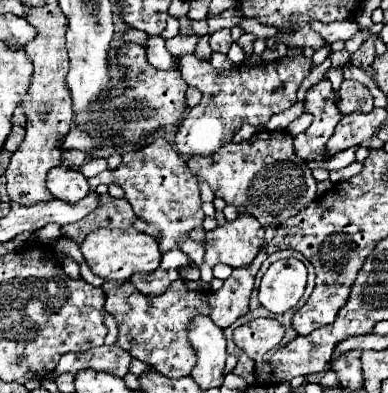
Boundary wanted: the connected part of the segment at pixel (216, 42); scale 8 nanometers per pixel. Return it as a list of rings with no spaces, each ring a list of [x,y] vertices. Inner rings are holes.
[[[218,30],[216,34],[212,34],[212,40],[210,40],[210,46],[214,52],[228,52],[232,44],[232,38],[230,38],[230,30]]]

